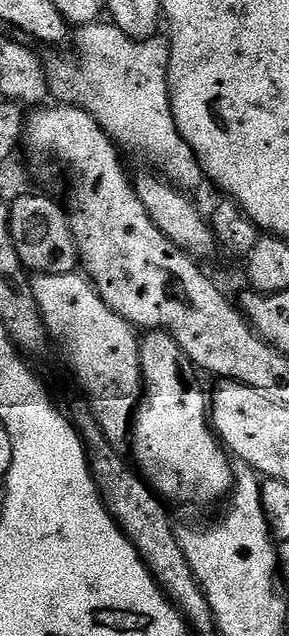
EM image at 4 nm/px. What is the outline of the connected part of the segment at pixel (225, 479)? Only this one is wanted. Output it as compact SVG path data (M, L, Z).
M150 329L140 337L140 366L144 383L130 430L130 449L136 452L135 464L139 472L153 490L169 502L193 501L196 505L223 502L234 488L233 462L210 424L210 401L206 389L204 393L200 386L201 374L179 343L164 329Z

